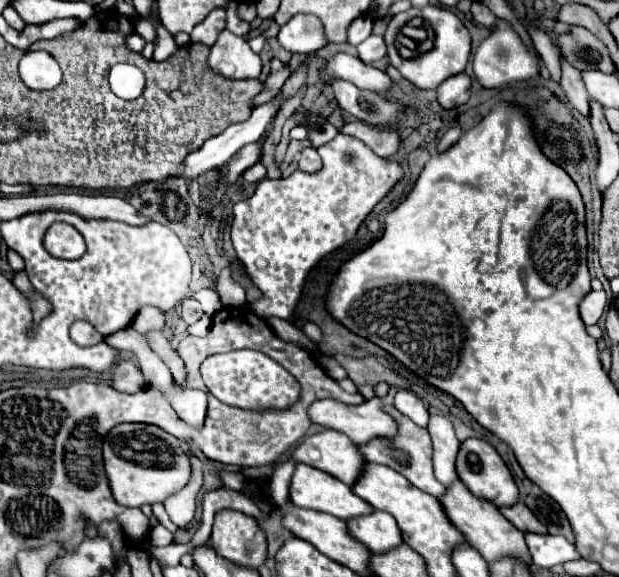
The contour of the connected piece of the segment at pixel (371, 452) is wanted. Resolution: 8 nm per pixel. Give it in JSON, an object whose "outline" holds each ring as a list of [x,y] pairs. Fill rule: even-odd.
{"outline":[[[397,414],[397,420],[401,420],[401,436],[397,436],[397,440],[373,440],[373,444],[365,444],[359,446],[361,454],[375,464],[383,464],[389,466],[393,470],[397,470],[399,474],[403,474],[413,486],[417,486],[419,490],[433,494],[433,496],[443,496],[445,494],[445,486],[439,484],[433,476],[433,464],[431,464],[431,436],[425,428],[419,428],[415,422],[411,422],[407,416]]]}

